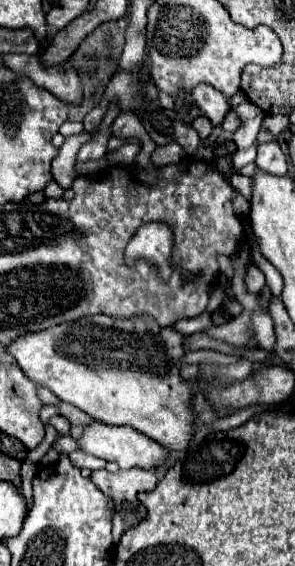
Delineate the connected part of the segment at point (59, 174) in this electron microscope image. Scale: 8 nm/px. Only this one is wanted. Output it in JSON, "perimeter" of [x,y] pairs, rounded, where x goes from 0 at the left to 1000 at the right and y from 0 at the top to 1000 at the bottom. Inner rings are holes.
{"perimeter":[[[264,235],[264,239],[237,239],[224,242],[217,256],[197,263],[197,274],[176,284],[176,313],[197,327],[237,334],[237,327],[251,323],[258,313],[271,313],[271,306],[251,299],[258,288],[258,267],[298,249],[312,246],[312,235]]]}

